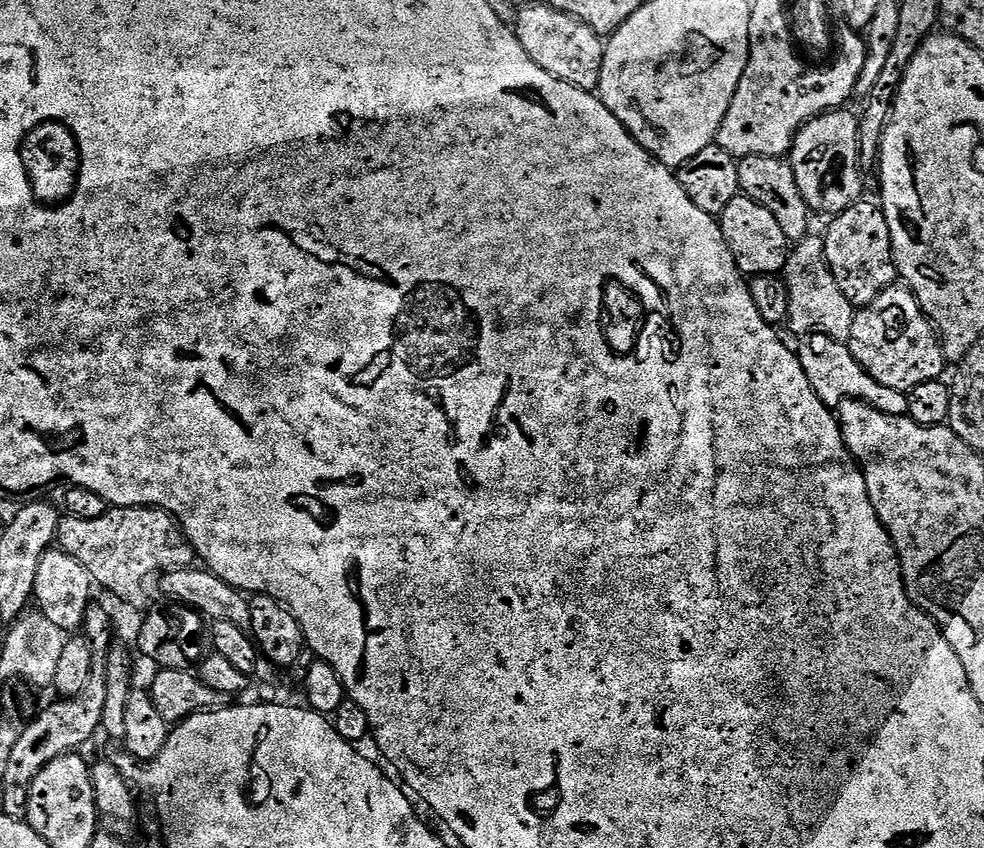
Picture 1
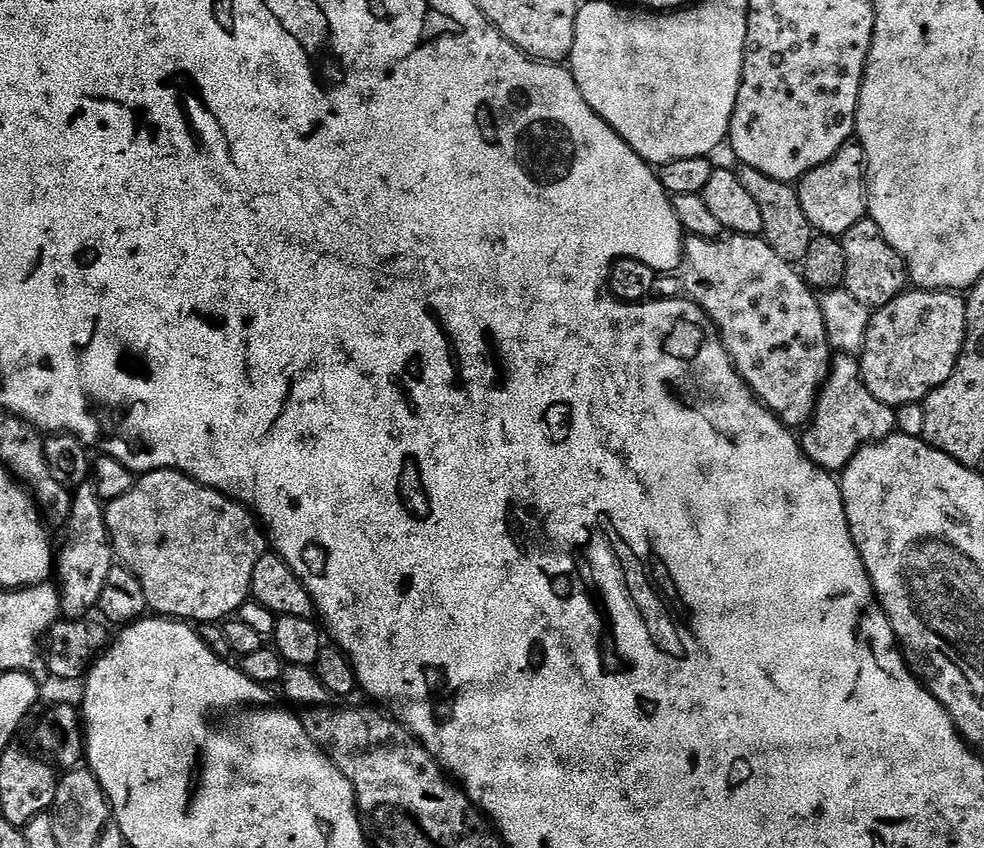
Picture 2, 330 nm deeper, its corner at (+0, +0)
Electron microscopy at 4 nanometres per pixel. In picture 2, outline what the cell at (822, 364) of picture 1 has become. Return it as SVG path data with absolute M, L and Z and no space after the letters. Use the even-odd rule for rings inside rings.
M847 353L833 357L829 374L816 400L812 419L801 435L801 448L820 468L831 472L843 471L860 447L876 443L891 435L896 428L896 411L888 404L878 402L860 379L857 359Z

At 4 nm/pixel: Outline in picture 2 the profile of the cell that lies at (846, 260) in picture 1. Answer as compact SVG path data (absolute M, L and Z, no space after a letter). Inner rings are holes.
M871 218L854 222L854 226L850 226L850 230L844 232L840 244L842 254L845 255L842 287L850 294L854 294L854 298L858 298L862 306L870 310L881 308L905 291L909 279L902 258L893 250L890 242L882 238L882 230L878 230L878 226Z

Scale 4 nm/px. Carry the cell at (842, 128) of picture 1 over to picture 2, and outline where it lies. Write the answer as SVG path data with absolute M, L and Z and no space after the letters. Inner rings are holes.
M859 142L844 144L834 158L804 175L795 189L798 202L802 202L802 214L806 214L813 230L821 236L843 237L854 222L865 219L868 210L862 146Z

